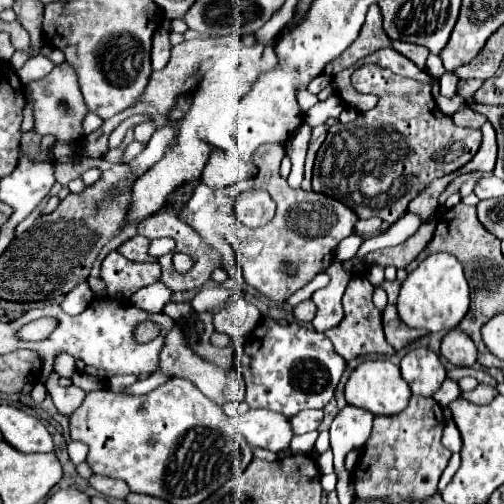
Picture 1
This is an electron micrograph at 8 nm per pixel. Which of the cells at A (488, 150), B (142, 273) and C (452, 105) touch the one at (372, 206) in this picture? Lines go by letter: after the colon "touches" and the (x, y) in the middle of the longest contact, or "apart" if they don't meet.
A: touches (477, 150)
B: apart
C: touches (443, 111)

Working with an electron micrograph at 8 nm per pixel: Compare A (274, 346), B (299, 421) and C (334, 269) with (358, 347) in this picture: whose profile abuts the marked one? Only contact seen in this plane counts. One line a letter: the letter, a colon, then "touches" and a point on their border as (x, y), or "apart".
A: touches (333, 347)
B: apart
C: touches (341, 305)

